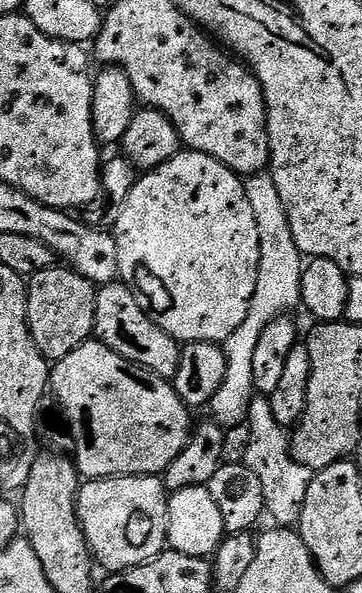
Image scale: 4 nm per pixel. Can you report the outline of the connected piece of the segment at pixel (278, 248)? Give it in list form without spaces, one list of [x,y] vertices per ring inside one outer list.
[[[268,175],[250,176],[245,181],[245,190],[251,203],[251,211],[255,211],[255,223],[259,223],[259,279],[255,295],[251,299],[251,307],[247,311],[247,319],[243,319],[241,326],[223,343],[227,375],[223,379],[223,387],[219,387],[207,406],[208,412],[213,412],[210,413],[212,420],[224,430],[246,424],[248,419],[248,411],[255,396],[251,366],[255,360],[255,347],[258,346],[263,331],[267,331],[267,327],[275,319],[292,314],[292,309],[301,305],[303,254],[295,243],[283,199],[279,199],[279,191],[275,191],[273,178]]]

